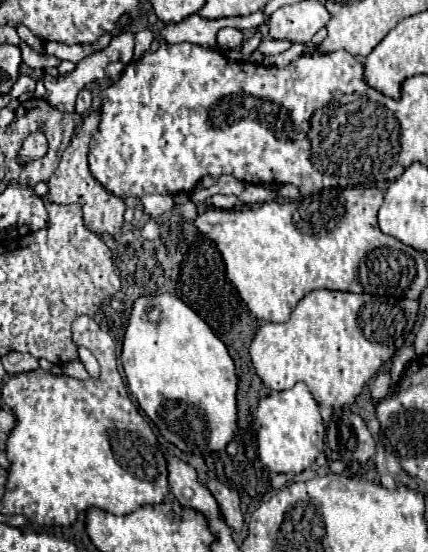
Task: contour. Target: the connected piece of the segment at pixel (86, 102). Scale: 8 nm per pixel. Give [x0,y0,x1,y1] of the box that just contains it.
[75,90,93,114]

